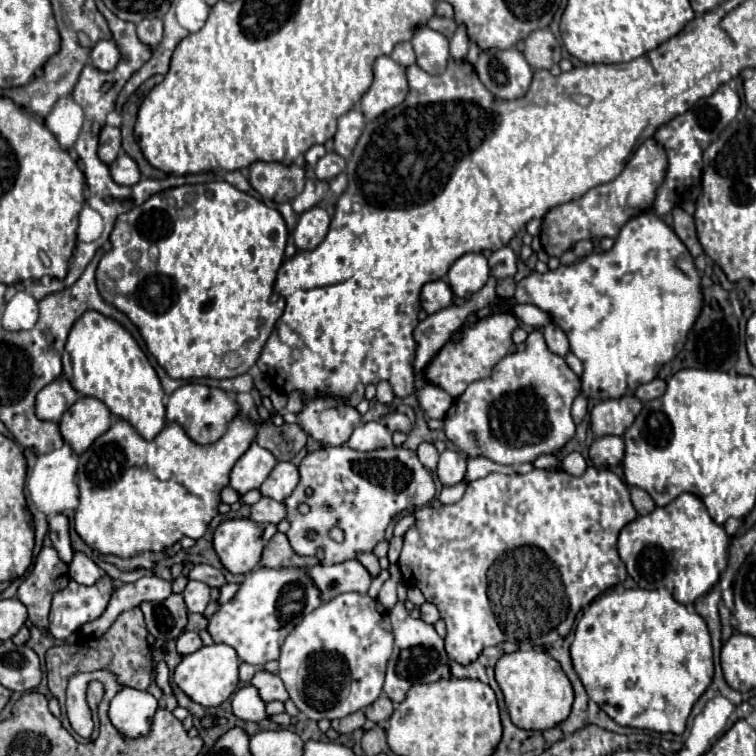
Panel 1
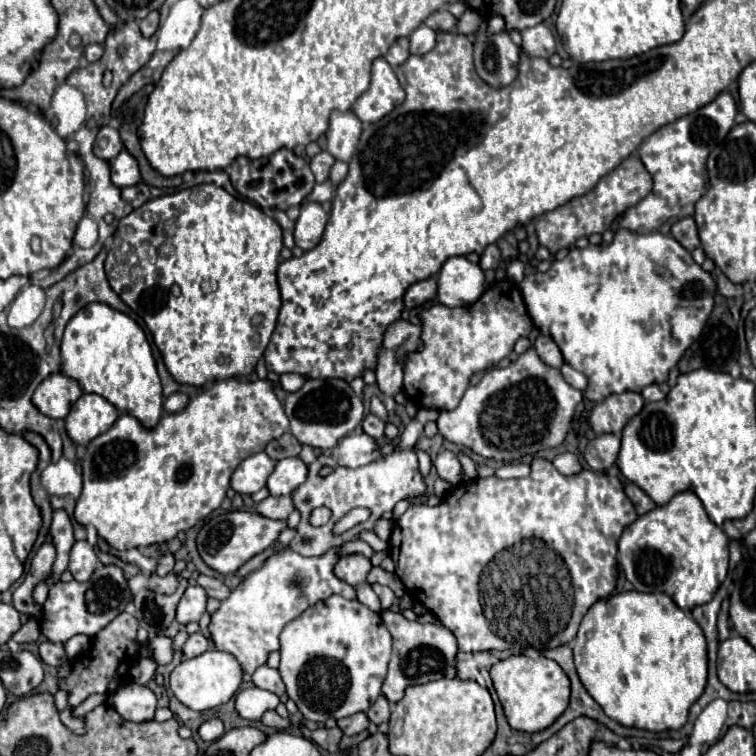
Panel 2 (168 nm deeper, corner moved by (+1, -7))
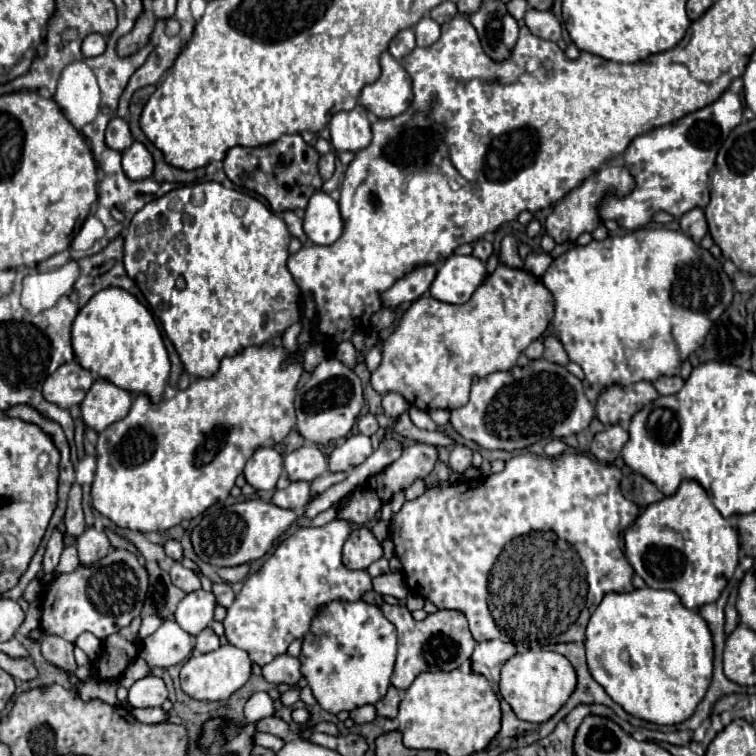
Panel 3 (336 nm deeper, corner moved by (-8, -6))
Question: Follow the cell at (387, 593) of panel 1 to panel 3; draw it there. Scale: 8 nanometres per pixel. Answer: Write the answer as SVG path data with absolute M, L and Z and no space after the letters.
M386 573L372 579L372 583L374 583L374 591L380 595L392 595L396 599L406 599L408 595L408 587L404 583L402 573Z

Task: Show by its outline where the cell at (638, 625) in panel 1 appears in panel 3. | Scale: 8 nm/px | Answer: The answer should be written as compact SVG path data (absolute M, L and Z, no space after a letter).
M644 587L630 593L604 595L588 621L584 645L590 675L604 687L612 701L622 705L632 717L656 725L678 725L690 719L712 681L712 633L706 621L696 611L686 609L674 591Z

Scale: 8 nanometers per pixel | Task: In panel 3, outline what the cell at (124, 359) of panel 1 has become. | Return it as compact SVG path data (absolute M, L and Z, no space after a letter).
M108 287L98 291L78 313L78 317L72 323L72 347L78 363L90 371L98 379L106 379L114 383L116 387L136 393L136 395L148 395L152 403L160 403L164 399L164 387L168 385L170 375L170 361L168 351L164 347L160 329L152 317L152 313L128 291L118 287Z

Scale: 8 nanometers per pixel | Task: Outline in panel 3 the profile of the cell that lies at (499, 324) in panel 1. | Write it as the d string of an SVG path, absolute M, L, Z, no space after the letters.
M498 265L498 269L486 277L486 281L474 291L468 303L450 305L430 295L416 299L410 309L402 315L396 331L384 341L384 357L380 367L372 373L372 387L384 395L386 391L398 391L404 399L418 409L456 409L468 403L470 385L474 377L490 375L492 371L508 371L516 365L518 355L536 341L554 315L552 295L540 283L538 277L524 269L510 269Z

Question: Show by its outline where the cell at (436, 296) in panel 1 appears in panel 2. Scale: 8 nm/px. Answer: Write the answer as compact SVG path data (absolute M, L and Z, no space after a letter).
M427 278L427 280L421 280L421 282L415 282L411 284L411 288L407 288L405 296L403 296L403 302L405 302L405 308L415 308L415 306L421 306L429 300L433 300L437 294L437 280L435 278Z

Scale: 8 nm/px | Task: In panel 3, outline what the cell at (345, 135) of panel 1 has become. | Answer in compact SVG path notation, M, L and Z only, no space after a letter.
M356 105L352 111L340 111L332 115L330 121L330 133L332 133L332 147L336 151L352 151L358 153L368 147L372 139L368 113L362 105Z

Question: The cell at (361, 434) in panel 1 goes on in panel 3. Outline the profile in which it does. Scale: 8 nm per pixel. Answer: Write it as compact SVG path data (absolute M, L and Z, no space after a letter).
M358 433L346 437L342 445L338 445L330 455L330 471L346 471L350 473L356 465L360 465L368 455L372 453L372 441L370 437Z

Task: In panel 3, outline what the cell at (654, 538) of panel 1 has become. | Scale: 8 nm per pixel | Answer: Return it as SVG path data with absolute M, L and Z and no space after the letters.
M684 481L672 497L664 497L642 511L624 531L626 559L650 589L674 591L684 607L698 611L724 591L738 565L740 541L736 529L712 505L708 493L696 481Z

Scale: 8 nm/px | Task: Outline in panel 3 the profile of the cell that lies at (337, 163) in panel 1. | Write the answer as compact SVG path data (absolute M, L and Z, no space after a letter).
M328 151L326 155L320 157L318 169L320 169L320 177L322 177L324 181L332 177L332 173L334 173L334 161L336 161L336 151Z

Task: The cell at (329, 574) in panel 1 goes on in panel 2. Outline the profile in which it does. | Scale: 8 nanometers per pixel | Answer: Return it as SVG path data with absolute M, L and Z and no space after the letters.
M363 554L341 556L335 564L335 576L349 582L351 586L365 582L365 576L367 576L369 570L371 570L371 560L365 558Z

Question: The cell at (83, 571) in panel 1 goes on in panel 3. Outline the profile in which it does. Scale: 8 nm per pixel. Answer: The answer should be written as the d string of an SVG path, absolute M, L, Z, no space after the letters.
M90 527L90 529L86 529L76 539L76 549L78 549L80 565L82 567L92 567L100 559L104 559L104 555L108 555L110 541L108 541L108 537L106 537L104 531L96 531L94 527Z

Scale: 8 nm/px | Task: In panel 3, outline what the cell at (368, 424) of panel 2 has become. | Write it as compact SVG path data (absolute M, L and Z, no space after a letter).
M368 413L368 415L364 415L364 417L358 419L358 429L360 429L360 433L364 433L364 435L374 435L374 433L380 429L380 425L378 425L376 417Z

